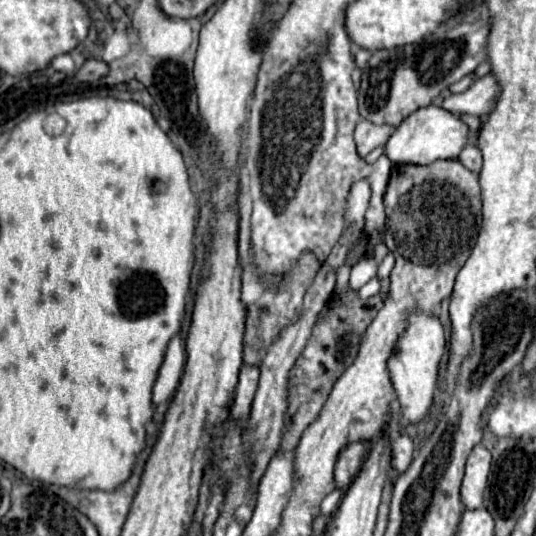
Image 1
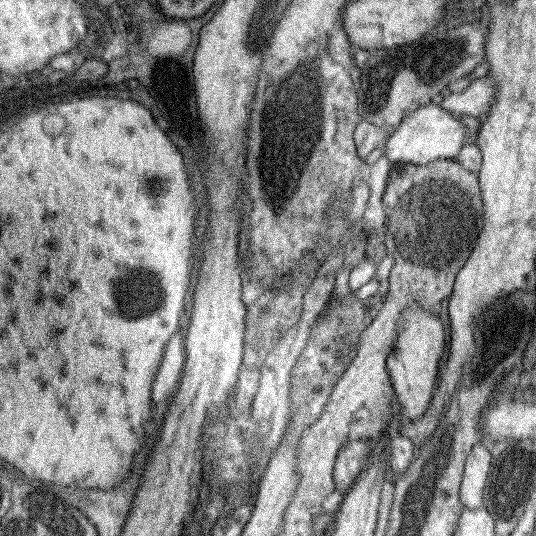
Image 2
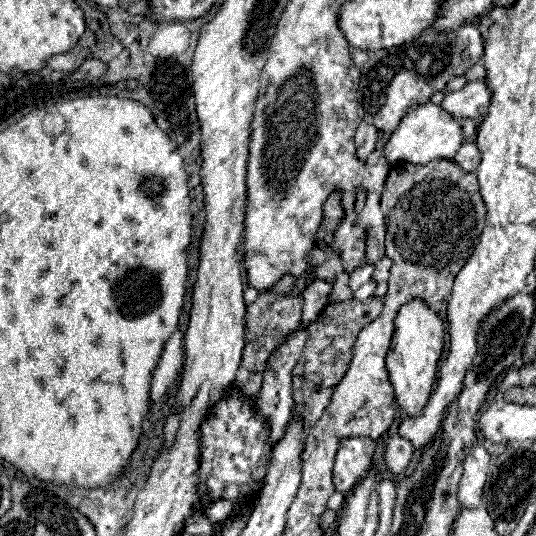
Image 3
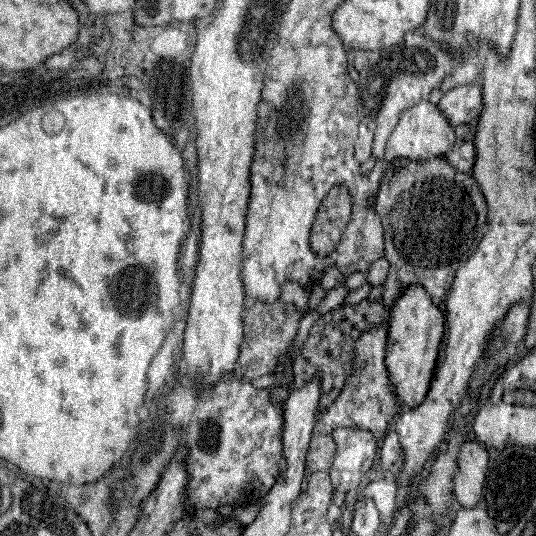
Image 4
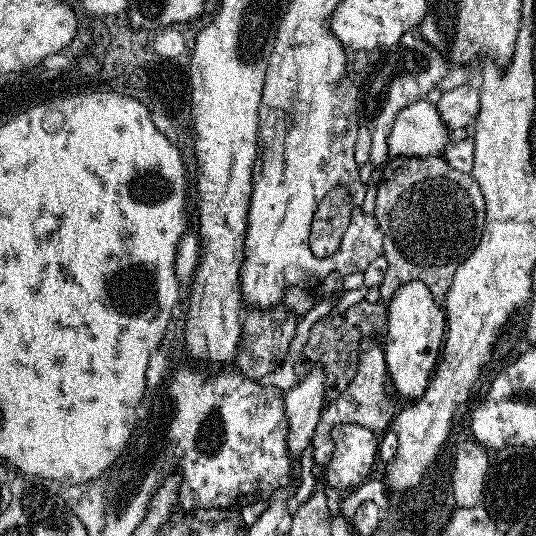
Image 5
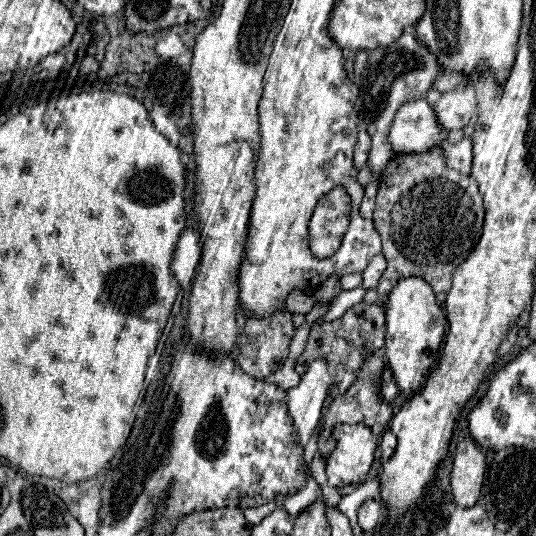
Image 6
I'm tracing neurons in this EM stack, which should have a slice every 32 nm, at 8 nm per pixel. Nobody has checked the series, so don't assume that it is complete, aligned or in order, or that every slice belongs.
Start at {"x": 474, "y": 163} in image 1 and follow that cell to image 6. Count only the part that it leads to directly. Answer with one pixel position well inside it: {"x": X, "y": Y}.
{"x": 459, "y": 157}

